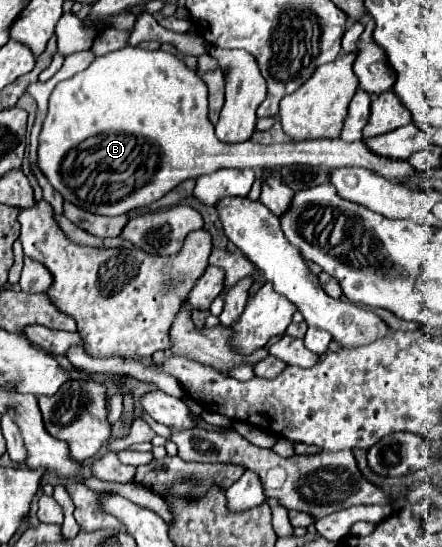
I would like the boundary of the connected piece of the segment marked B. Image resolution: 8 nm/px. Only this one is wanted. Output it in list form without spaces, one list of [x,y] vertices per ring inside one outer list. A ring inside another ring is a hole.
[[[125,47],[125,49],[117,49],[117,51],[111,51],[107,55],[101,55],[101,57],[95,57],[95,61],[81,73],[77,73],[75,77],[67,79],[67,81],[61,81],[51,97],[49,97],[49,111],[47,111],[47,117],[43,121],[43,129],[41,129],[41,135],[39,135],[39,149],[37,149],[37,155],[39,155],[39,167],[41,171],[45,173],[45,177],[49,179],[49,183],[65,197],[65,201],[71,201],[73,205],[85,209],[85,211],[91,211],[91,213],[97,213],[97,215],[123,215],[131,209],[137,209],[137,207],[145,207],[145,205],[151,205],[153,201],[161,199],[165,193],[169,193],[173,187],[177,187],[181,181],[185,179],[197,179],[199,175],[205,175],[205,173],[213,173],[213,171],[219,171],[219,169],[225,169],[225,167],[233,167],[233,169],[265,169],[265,167],[275,167],[275,165],[295,165],[295,163],[301,163],[301,165],[313,165],[313,167],[327,167],[327,169],[337,169],[337,167],[365,167],[365,169],[371,169],[375,171],[377,175],[389,179],[389,181],[397,181],[397,183],[403,183],[407,185],[409,179],[413,179],[415,173],[419,173],[409,161],[403,161],[403,159],[389,159],[389,157],[383,157],[383,155],[377,155],[373,153],[371,149],[367,149],[367,145],[363,141],[341,141],[341,139],[323,139],[323,141],[301,141],[297,145],[293,143],[281,143],[281,145],[259,145],[259,143],[251,143],[251,141],[245,141],[245,143],[235,143],[235,145],[229,145],[229,143],[223,143],[215,137],[215,131],[213,131],[213,123],[209,121],[208,117],[208,89],[207,85],[195,75],[195,71],[187,69],[183,61],[179,61],[177,57],[157,49],[157,51],[145,51],[145,49],[139,49],[139,47]]]

